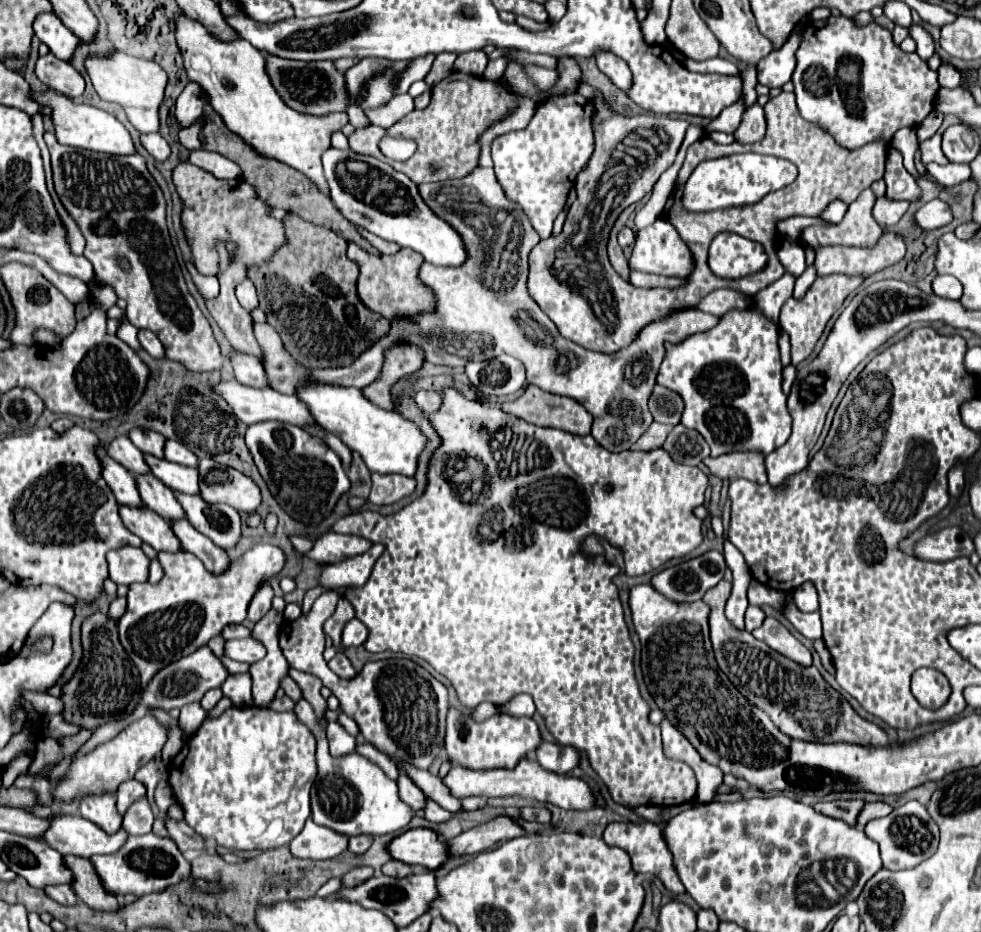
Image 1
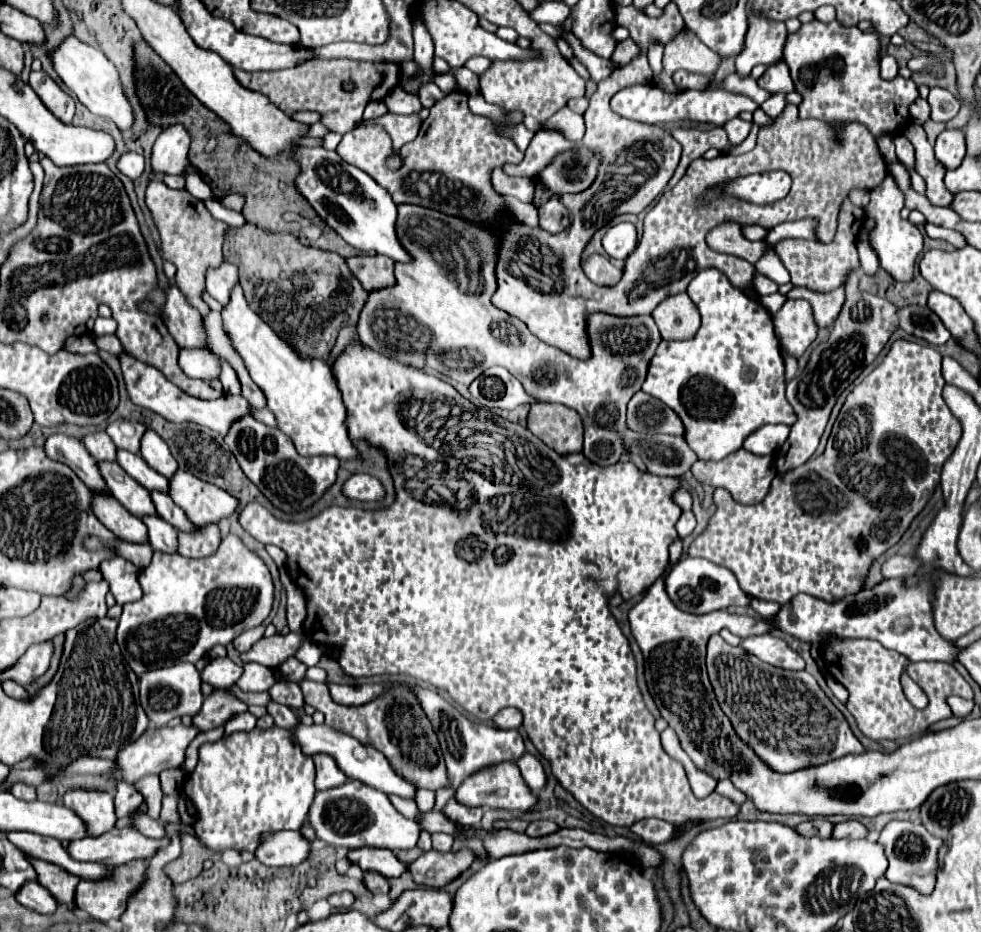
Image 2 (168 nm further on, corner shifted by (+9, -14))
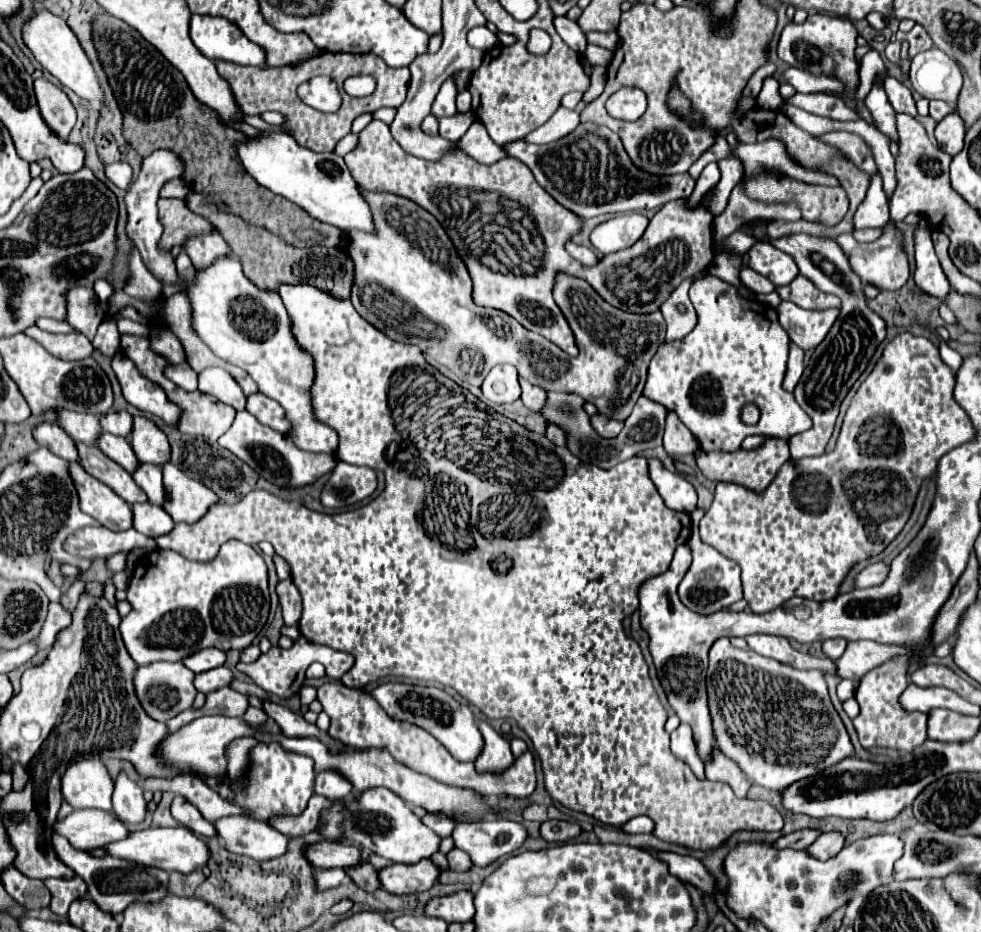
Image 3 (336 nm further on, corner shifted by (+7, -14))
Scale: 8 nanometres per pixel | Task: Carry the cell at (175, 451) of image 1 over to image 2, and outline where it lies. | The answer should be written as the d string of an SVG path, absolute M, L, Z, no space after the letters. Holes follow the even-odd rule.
M151 428L145 430L143 438L141 438L141 450L139 454L143 456L143 460L159 474L163 474L165 478L171 478L171 474L177 470L177 462L169 452L167 442Z

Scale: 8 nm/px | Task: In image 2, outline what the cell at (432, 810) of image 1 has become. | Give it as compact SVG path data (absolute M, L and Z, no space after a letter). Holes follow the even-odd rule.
M433 834L433 850L439 850L439 852L451 852L451 844L453 844L453 838L449 834Z

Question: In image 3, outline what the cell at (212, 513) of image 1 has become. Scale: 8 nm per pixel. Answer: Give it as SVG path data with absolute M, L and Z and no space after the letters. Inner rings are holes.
M141 464L137 468L137 472L133 474L133 478L143 488L143 492L147 494L151 504L163 506L163 502L165 502L165 486L163 486L163 478L161 478L161 468L159 466Z

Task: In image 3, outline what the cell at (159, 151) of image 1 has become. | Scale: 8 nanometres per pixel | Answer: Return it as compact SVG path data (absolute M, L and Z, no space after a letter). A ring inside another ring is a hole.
M113 162L105 168L105 172L107 172L107 178L123 190L127 190L133 182L133 168L127 162Z

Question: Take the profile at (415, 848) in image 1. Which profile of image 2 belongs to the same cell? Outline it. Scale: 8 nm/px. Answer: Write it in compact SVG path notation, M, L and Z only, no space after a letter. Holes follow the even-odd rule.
M363 846L357 850L349 850L347 860L351 864L357 864L363 872L373 870L373 872L379 872L387 878L397 878L407 872L405 864L399 862L391 850L383 850L383 848Z

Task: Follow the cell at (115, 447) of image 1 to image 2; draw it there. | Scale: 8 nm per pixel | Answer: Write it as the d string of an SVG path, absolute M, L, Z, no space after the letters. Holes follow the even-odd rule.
M91 432L91 434L85 434L83 436L83 444L85 448L89 450L89 454L101 462L101 460L115 460L115 444L111 442L111 438L105 434L105 432Z

